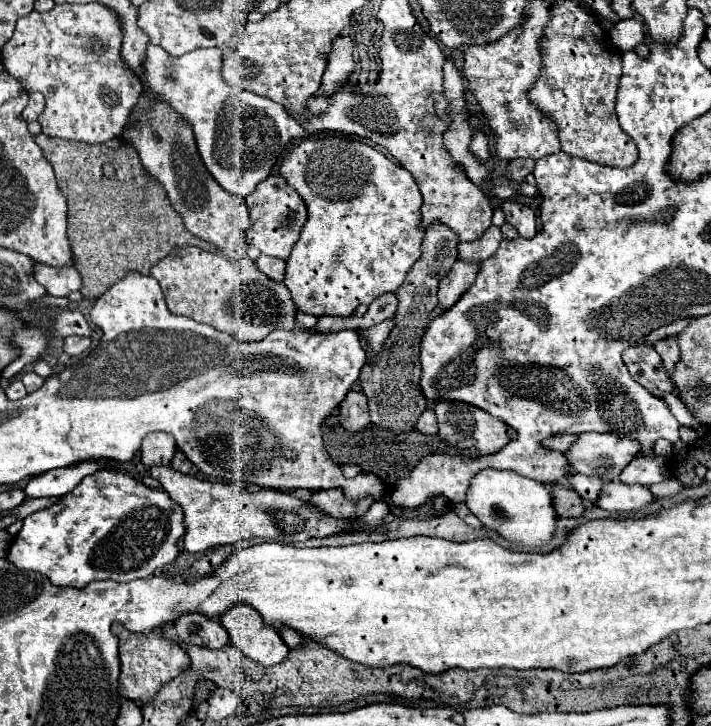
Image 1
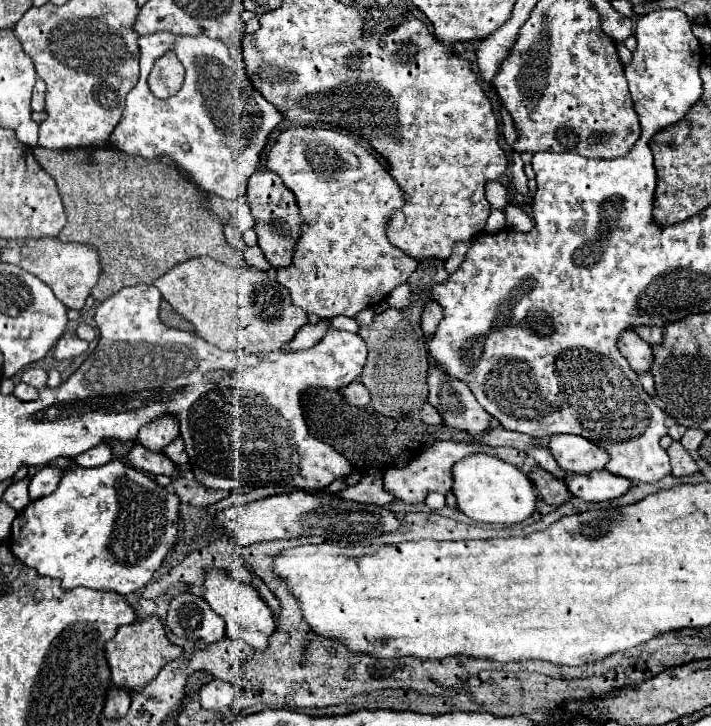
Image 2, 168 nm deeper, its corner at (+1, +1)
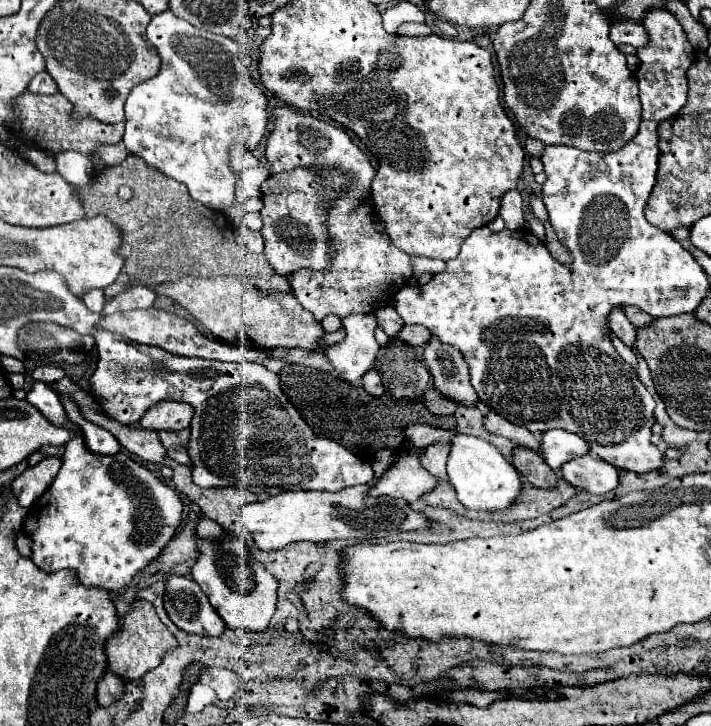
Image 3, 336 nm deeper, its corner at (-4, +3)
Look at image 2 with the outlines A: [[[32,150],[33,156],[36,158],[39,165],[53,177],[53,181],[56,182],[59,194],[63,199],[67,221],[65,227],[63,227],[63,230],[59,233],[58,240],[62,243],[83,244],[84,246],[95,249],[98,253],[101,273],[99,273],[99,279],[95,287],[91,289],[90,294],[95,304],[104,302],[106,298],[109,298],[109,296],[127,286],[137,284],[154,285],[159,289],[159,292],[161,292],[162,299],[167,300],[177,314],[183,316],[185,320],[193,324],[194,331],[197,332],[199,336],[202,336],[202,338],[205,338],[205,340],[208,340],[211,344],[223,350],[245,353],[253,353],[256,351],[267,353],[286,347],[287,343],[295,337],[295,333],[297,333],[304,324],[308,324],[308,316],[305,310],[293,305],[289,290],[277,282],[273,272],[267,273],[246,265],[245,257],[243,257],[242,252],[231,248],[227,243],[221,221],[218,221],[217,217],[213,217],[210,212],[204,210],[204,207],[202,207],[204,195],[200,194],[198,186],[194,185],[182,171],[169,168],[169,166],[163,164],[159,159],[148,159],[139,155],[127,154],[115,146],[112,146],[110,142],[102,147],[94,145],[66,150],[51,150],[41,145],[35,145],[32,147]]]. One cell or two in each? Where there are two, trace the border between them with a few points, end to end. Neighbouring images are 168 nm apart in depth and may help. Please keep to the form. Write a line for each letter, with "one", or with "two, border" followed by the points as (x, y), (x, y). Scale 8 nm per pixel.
A: two, border (246, 265), (228, 265), (209, 255), (200, 255), (185, 259), (171, 266), (154, 284)

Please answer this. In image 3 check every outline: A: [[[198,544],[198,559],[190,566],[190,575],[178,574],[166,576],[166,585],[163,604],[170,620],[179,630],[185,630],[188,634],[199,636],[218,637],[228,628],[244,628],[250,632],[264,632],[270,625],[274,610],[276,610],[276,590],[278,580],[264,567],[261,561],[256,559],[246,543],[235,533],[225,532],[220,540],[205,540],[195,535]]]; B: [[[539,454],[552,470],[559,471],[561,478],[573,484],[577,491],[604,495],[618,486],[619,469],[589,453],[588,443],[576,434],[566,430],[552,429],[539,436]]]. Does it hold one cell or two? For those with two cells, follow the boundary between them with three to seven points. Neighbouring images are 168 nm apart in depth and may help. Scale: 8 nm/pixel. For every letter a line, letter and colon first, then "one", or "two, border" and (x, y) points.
A: two, border (189, 577), (196, 582), (206, 599), (226, 625)
B: two, border (589, 453), (577, 455), (570, 459), (560, 468), (560, 471)

